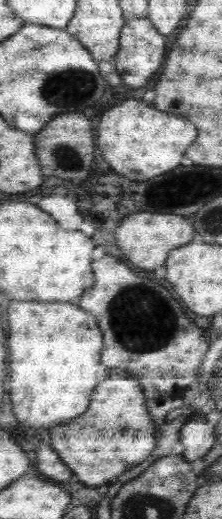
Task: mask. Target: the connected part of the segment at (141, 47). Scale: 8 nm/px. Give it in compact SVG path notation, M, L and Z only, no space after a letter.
M148 17L126 19L120 30L120 45L113 58L116 71L120 78L123 78L123 82L133 88L143 86L159 70L159 66L163 64L163 56L165 56L164 35L156 30Z

